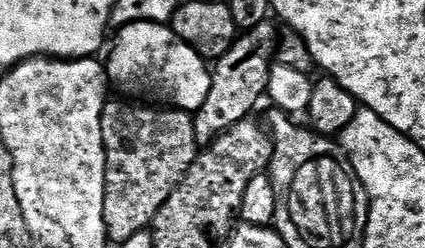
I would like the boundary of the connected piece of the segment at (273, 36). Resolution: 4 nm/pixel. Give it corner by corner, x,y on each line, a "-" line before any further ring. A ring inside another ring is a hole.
276,23
260,24
249,32
241,32
231,50
227,50
227,54
215,61
211,68
211,94
207,94
207,102
203,102
203,106
193,116
198,145
208,146
229,131
231,126
235,126
241,120
250,119
252,112
249,111
260,102
261,96
263,100
268,93
269,69
275,63
278,39
279,28

